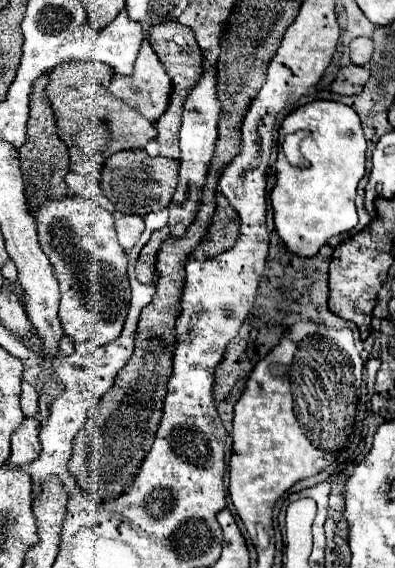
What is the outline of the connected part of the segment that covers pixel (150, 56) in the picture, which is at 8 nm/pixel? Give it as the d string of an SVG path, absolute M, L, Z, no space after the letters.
M144 32L140 54L134 64L134 74L130 74L130 76L114 74L112 82L110 82L110 94L116 94L116 98L120 98L124 104L128 104L136 112L140 112L148 122L158 122L162 112L166 112L166 106L168 106L170 94L172 94L172 82L170 82L170 76L166 74L166 68L154 54L154 48L150 46L148 32Z

